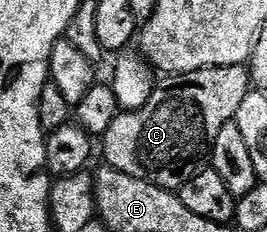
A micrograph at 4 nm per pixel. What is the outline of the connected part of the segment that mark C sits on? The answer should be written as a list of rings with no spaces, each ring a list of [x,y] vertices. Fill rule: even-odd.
[[[247,66],[207,67],[187,71],[185,75],[164,77],[153,86],[149,99],[136,110],[121,110],[102,136],[104,159],[107,166],[118,169],[130,177],[138,177],[159,187],[178,189],[196,170],[200,150],[207,148],[222,125],[235,120],[242,101],[250,90],[250,71]]]

